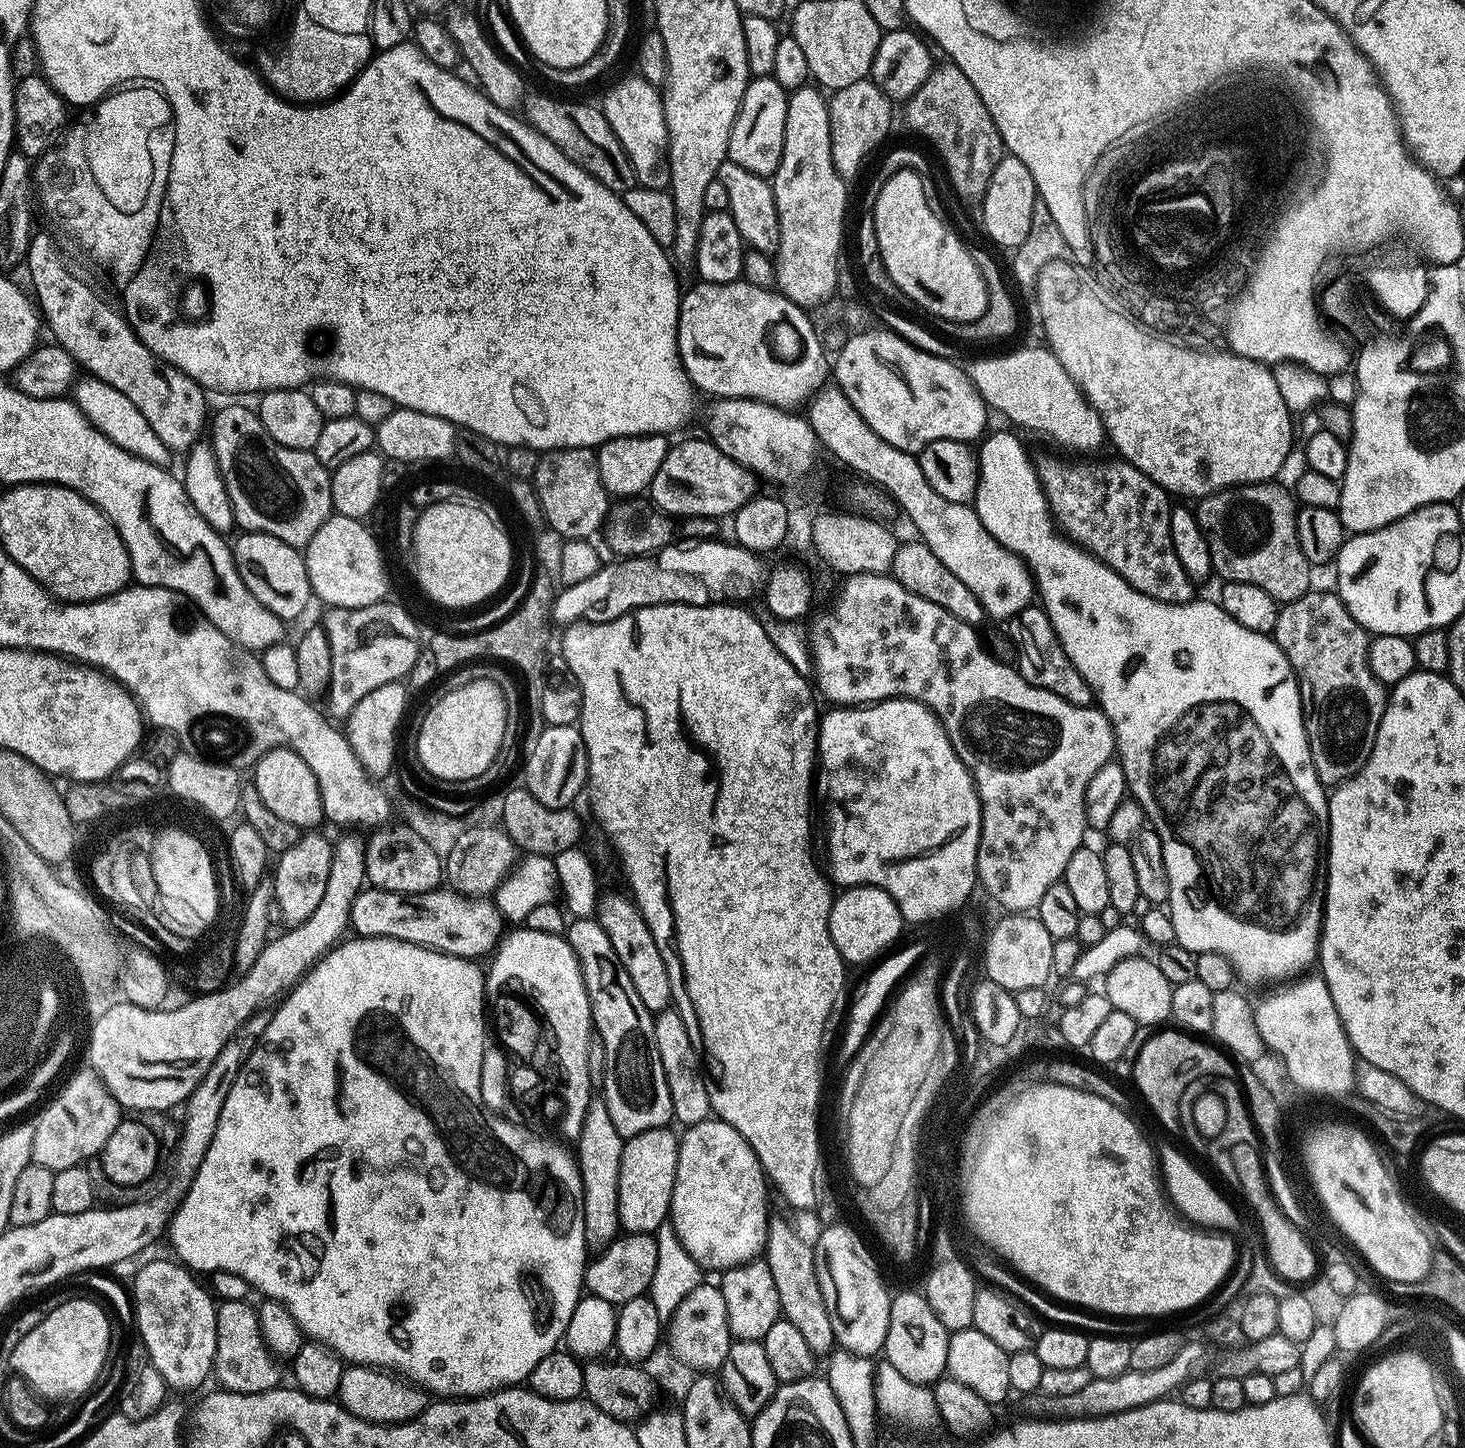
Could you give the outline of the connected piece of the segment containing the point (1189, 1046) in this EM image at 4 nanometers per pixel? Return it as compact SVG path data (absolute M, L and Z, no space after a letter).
M1156 1030L1149 1035L1148 1041L1144 1043L1142 1046L1142 1051L1138 1054L1138 1058L1134 1062L1133 1072L1131 1079L1136 1082L1136 1088L1140 1091L1140 1096L1145 1100L1146 1103L1152 1107L1152 1112L1157 1116L1158 1119L1161 1120L1162 1123L1165 1124L1168 1128L1173 1128L1173 1130L1179 1129L1179 1100L1182 1098L1183 1091L1186 1090L1187 1086L1190 1085L1190 1082L1194 1081L1196 1078L1200 1078L1203 1075L1220 1075L1220 1076L1229 1076L1231 1077L1234 1072L1234 1064L1232 1068L1232 1064L1228 1061L1230 1059L1229 1053L1227 1051L1221 1050L1215 1043L1212 1044L1203 1044L1203 1039L1197 1038L1195 1035L1189 1034L1184 1030L1175 1030L1176 1032L1160 1032L1164 1030Z

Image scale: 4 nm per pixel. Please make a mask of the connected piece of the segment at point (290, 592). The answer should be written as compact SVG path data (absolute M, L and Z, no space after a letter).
M241 531L239 535L236 544L234 540L236 569L250 594L254 594L254 598L258 598L258 602L279 620L291 622L298 619L307 610L308 599L311 601L314 596L301 549L265 532Z

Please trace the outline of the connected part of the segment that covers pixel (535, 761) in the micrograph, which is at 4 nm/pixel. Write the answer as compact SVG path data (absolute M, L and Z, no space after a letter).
M550 724L543 730L545 732L533 742L532 749L528 752L528 761L524 764L523 787L527 788L530 794L534 794L534 798L538 798L538 802L542 802L542 806L572 808L575 800L582 796L588 782L588 755L584 739L576 724L570 726Z

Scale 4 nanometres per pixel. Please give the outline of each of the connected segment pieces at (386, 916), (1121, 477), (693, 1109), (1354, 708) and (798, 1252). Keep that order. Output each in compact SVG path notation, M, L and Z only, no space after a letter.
M368 886L354 898L350 928L352 932L356 931L353 933L357 937L394 938L421 944L424 948L451 956L480 958L476 956L487 957L495 953L505 935L506 921L491 899L466 896L448 886L433 888L430 892L415 892L409 896Z
M1115 459L1088 464L1085 468L1075 468L1060 460L1035 465L1055 527L1077 548L1102 561L1143 596L1167 604L1189 603L1194 596L1194 584L1186 570L1182 570L1178 554L1174 554L1170 538L1174 504L1169 493L1127 460Z
M667 1006L655 1013L652 1021L654 1030L653 1044L662 1062L666 1074L666 1086L670 1086L670 1102L675 1123L691 1126L709 1119L712 1107L708 1097L708 1085L705 1073L700 1073L700 1060L696 1057L696 1048L692 1045L692 1036L688 1033L688 1024L675 1012L675 1007Z
M1309 590L1302 598L1289 600L1280 608L1274 639L1300 684L1300 705L1304 707L1304 729L1308 735L1314 770L1321 784L1339 786L1353 780L1364 769L1374 750L1386 703L1386 688L1374 678L1368 665L1369 633L1348 613L1348 607L1335 591L1316 591Z
M773 1219L768 1225L766 1259L774 1286L778 1286L778 1302L783 1319L794 1322L794 1327L802 1334L803 1341L816 1358L827 1358L837 1347L834 1328L830 1326L830 1316L826 1314L822 1302L822 1290L816 1277L816 1257L811 1243L808 1244L784 1220Z

